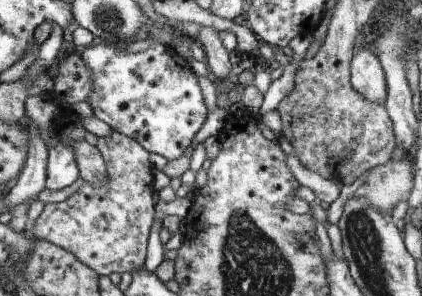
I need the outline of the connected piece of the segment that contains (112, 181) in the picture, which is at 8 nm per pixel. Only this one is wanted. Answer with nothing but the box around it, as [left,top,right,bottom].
[33,130,154,276]

